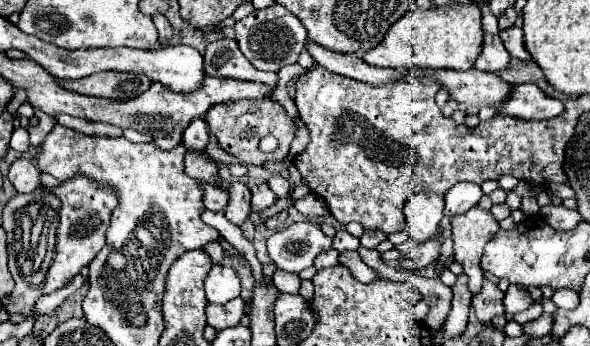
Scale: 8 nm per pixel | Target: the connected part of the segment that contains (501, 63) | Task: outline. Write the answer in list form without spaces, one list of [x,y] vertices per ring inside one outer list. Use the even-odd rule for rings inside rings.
[[[485,33],[483,49],[479,59],[475,61],[475,69],[479,71],[489,71],[489,73],[499,73],[509,65],[509,53],[503,47],[503,41],[499,35]]]

